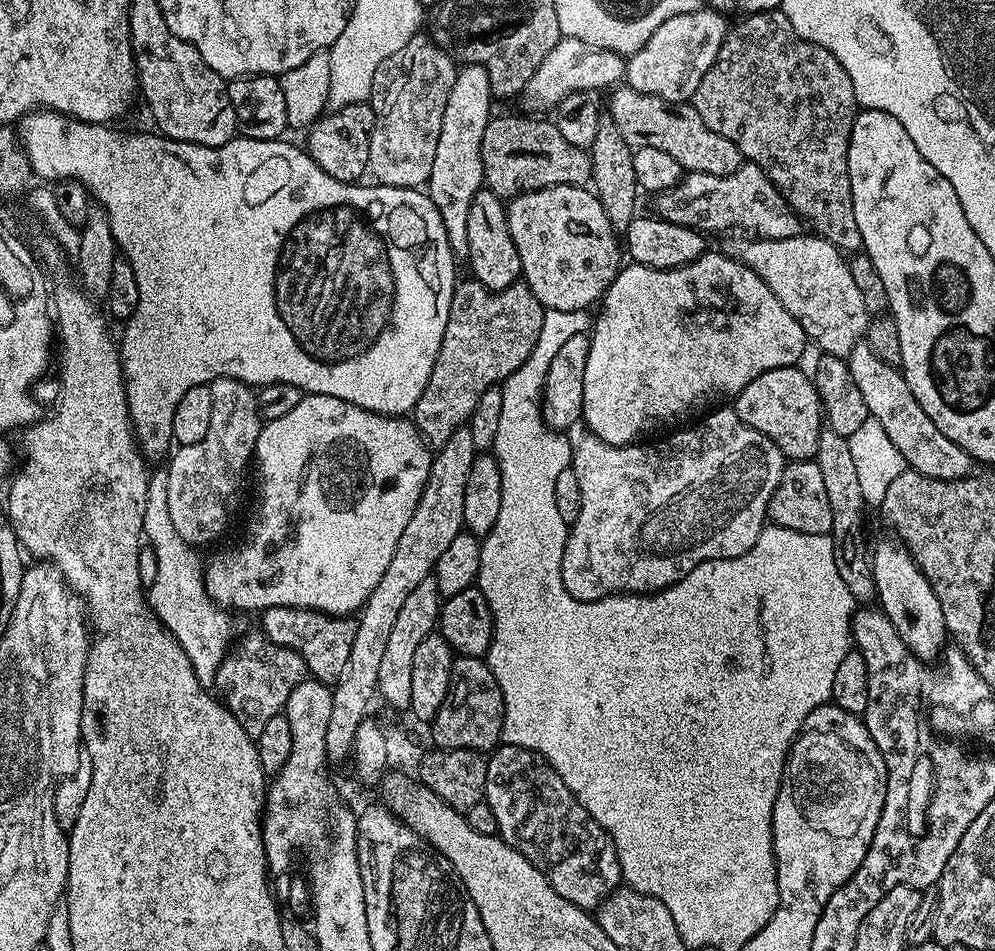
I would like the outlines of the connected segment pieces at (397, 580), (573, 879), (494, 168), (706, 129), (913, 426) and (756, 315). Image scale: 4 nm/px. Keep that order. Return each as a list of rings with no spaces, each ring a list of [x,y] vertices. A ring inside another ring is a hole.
[[[468,426],[454,429],[444,445],[435,449],[422,498],[418,498],[414,515],[410,517],[410,522],[406,522],[402,538],[398,538],[398,550],[394,550],[394,558],[390,558],[386,574],[382,574],[378,586],[374,586],[374,594],[370,594],[358,613],[350,659],[332,688],[330,723],[326,726],[326,754],[329,761],[347,761],[353,753],[355,730],[369,717],[368,707],[372,699],[375,701],[378,696],[378,665],[382,663],[392,627],[402,605],[406,603],[406,597],[418,587],[418,582],[429,579],[435,573],[438,558],[442,558],[446,546],[450,546],[450,542],[454,542],[454,538],[458,538],[464,528],[462,501],[466,495],[466,474],[470,474],[470,466],[476,461],[477,455]]]
[[[501,743],[487,761],[483,803],[488,804],[490,810],[494,810],[494,818],[498,818],[500,839],[521,852],[546,877],[550,886],[562,894],[562,898],[585,910],[599,908],[606,897],[622,884],[618,854],[610,834],[606,834],[606,830],[590,818],[570,786],[558,778],[556,771],[538,753],[522,746]]]
[[[493,115],[486,126],[486,134],[482,134],[482,166],[484,184],[501,198],[555,184],[584,186],[592,179],[589,149],[566,142],[551,119],[527,120],[524,116]]]
[[[629,86],[617,87],[612,94],[608,100],[608,110],[606,108],[607,115],[633,150],[642,146],[662,150],[670,154],[670,158],[674,158],[674,162],[678,162],[685,173],[725,176],[734,174],[734,170],[740,168],[742,157],[738,146],[734,146],[730,138],[722,138],[722,134],[710,130],[710,126],[702,122],[702,114],[698,114],[691,103],[664,101],[662,97],[639,93]]]
[[[867,342],[856,344],[846,359],[850,378],[854,378],[862,399],[866,401],[869,417],[882,426],[911,471],[926,474],[935,480],[963,480],[965,476],[973,475],[972,456],[966,454],[962,446],[950,442],[950,438],[946,438],[946,434],[942,434],[942,430],[930,422],[930,414],[918,406],[918,398],[914,398],[899,367],[882,362],[882,358],[878,358]]]
[[[705,251],[704,255],[694,262],[670,270],[658,270],[634,263],[621,267],[612,285],[604,292],[602,303],[599,305],[600,313],[598,311],[595,313],[594,323],[590,329],[592,341],[590,342],[590,358],[586,358],[582,420],[583,423],[588,423],[587,431],[591,435],[614,446],[635,444],[645,438],[655,437],[665,430],[687,425],[689,422],[703,417],[709,409],[721,403],[720,396],[735,398],[742,390],[746,390],[746,386],[750,386],[750,382],[754,382],[754,378],[766,374],[766,370],[791,368],[801,363],[799,360],[804,356],[804,344],[806,345],[802,326],[788,313],[786,306],[782,306],[782,302],[778,302],[774,290],[770,290],[770,286],[766,286],[766,282],[762,282],[762,278],[758,278],[758,274],[754,274],[754,270],[747,268],[735,256],[721,252]]]

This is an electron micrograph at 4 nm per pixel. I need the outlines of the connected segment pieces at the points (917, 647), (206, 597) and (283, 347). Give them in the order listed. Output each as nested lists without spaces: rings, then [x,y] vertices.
[[[895,539],[880,540],[876,545],[873,543],[870,555],[880,611],[886,614],[886,618],[890,618],[894,630],[898,630],[898,638],[906,642],[906,646],[919,660],[935,661],[943,653],[949,634],[942,618],[942,606],[938,603],[930,582],[926,582],[922,570],[913,562],[908,549]]]
[[[165,469],[154,470],[148,479],[146,507],[143,514],[143,537],[152,548],[158,562],[158,574],[154,584],[146,588],[146,599],[152,613],[163,622],[165,630],[186,650],[190,666],[194,666],[194,678],[206,689],[216,682],[218,666],[222,666],[228,649],[234,643],[232,636],[233,613],[222,608],[211,598],[204,585],[205,565],[195,556],[192,545],[186,543],[171,521],[167,505],[169,497],[168,473]]]
[[[51,110],[29,111],[19,121],[18,128],[22,133],[22,147],[28,153],[28,161],[32,164],[33,173],[39,179],[41,176],[44,179],[41,181],[44,182],[81,180],[88,188],[91,199],[95,203],[102,205],[106,210],[108,221],[110,222],[110,230],[114,234],[116,247],[122,253],[123,259],[128,260],[130,266],[134,266],[134,278],[138,278],[138,306],[134,310],[134,314],[123,325],[124,337],[119,337],[118,347],[120,350],[120,365],[124,371],[124,389],[126,390],[126,398],[128,399],[128,413],[132,419],[136,443],[139,444],[141,453],[145,457],[160,456],[164,451],[167,453],[173,447],[172,423],[174,422],[174,410],[177,408],[180,399],[182,399],[182,394],[186,394],[186,390],[194,390],[194,386],[198,386],[199,384],[209,385],[213,380],[217,380],[223,376],[241,380],[243,384],[249,386],[289,383],[300,388],[300,391],[304,394],[342,398],[354,406],[362,406],[366,410],[376,412],[380,416],[404,416],[415,409],[422,390],[426,390],[426,382],[430,378],[430,370],[434,370],[434,366],[436,365],[438,350],[442,346],[442,334],[446,330],[446,322],[450,314],[452,295],[456,293],[456,285],[458,283],[458,277],[456,277],[457,257],[450,250],[450,242],[446,238],[446,226],[442,226],[442,218],[438,214],[434,202],[429,198],[427,191],[418,188],[395,188],[394,186],[386,186],[385,184],[377,184],[375,182],[367,182],[368,184],[364,184],[365,182],[335,180],[334,178],[330,178],[330,174],[326,174],[326,170],[322,170],[322,166],[318,166],[312,161],[312,157],[308,155],[303,147],[295,148],[294,145],[287,144],[287,139],[284,138],[278,140],[255,140],[254,138],[240,136],[235,140],[226,142],[222,146],[211,148],[210,146],[202,146],[201,144],[171,140],[170,137],[157,134],[155,131],[152,131],[153,133],[120,133],[116,129],[116,126],[86,124],[83,120],[74,120],[71,116],[63,116],[61,112],[53,112]]]

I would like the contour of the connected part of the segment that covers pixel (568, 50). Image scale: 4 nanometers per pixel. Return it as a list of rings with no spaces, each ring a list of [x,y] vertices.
[[[561,35],[554,50],[550,50],[550,54],[542,58],[542,66],[534,70],[534,76],[524,87],[523,99],[528,99],[534,107],[540,108],[543,104],[559,105],[571,92],[595,93],[596,88],[611,89],[625,79],[625,63],[625,57],[618,53]]]

